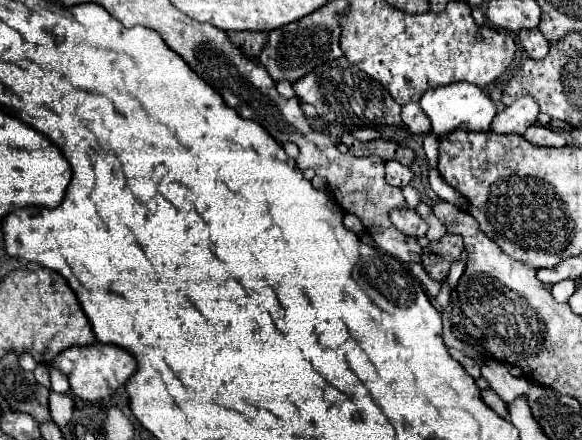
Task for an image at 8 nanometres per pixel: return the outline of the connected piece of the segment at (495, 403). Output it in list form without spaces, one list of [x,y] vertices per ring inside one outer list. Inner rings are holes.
[[[486,388],[486,390],[482,390],[482,392],[480,392],[480,396],[482,396],[482,402],[486,402],[486,406],[490,406],[498,416],[502,416],[502,418],[506,418],[506,416],[508,416],[506,404],[502,402],[502,398],[500,398],[496,392],[492,392],[490,388]]]

